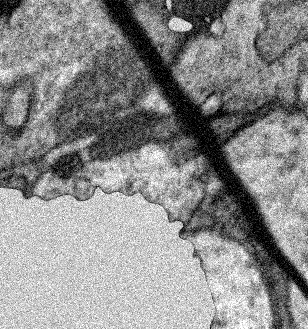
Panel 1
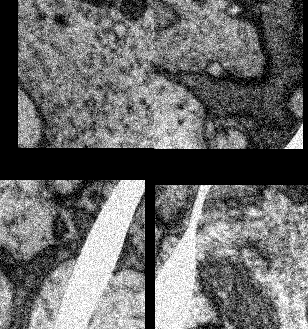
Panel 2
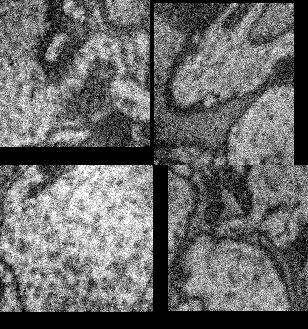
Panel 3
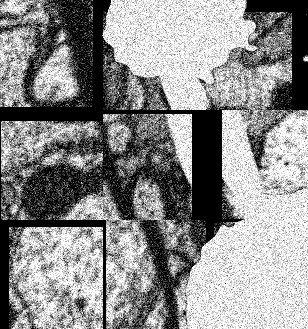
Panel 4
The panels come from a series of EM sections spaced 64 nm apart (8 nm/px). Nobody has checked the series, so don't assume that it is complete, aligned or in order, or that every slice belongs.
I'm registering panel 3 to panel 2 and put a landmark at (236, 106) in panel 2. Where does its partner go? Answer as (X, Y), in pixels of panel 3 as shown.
(192, 141)

